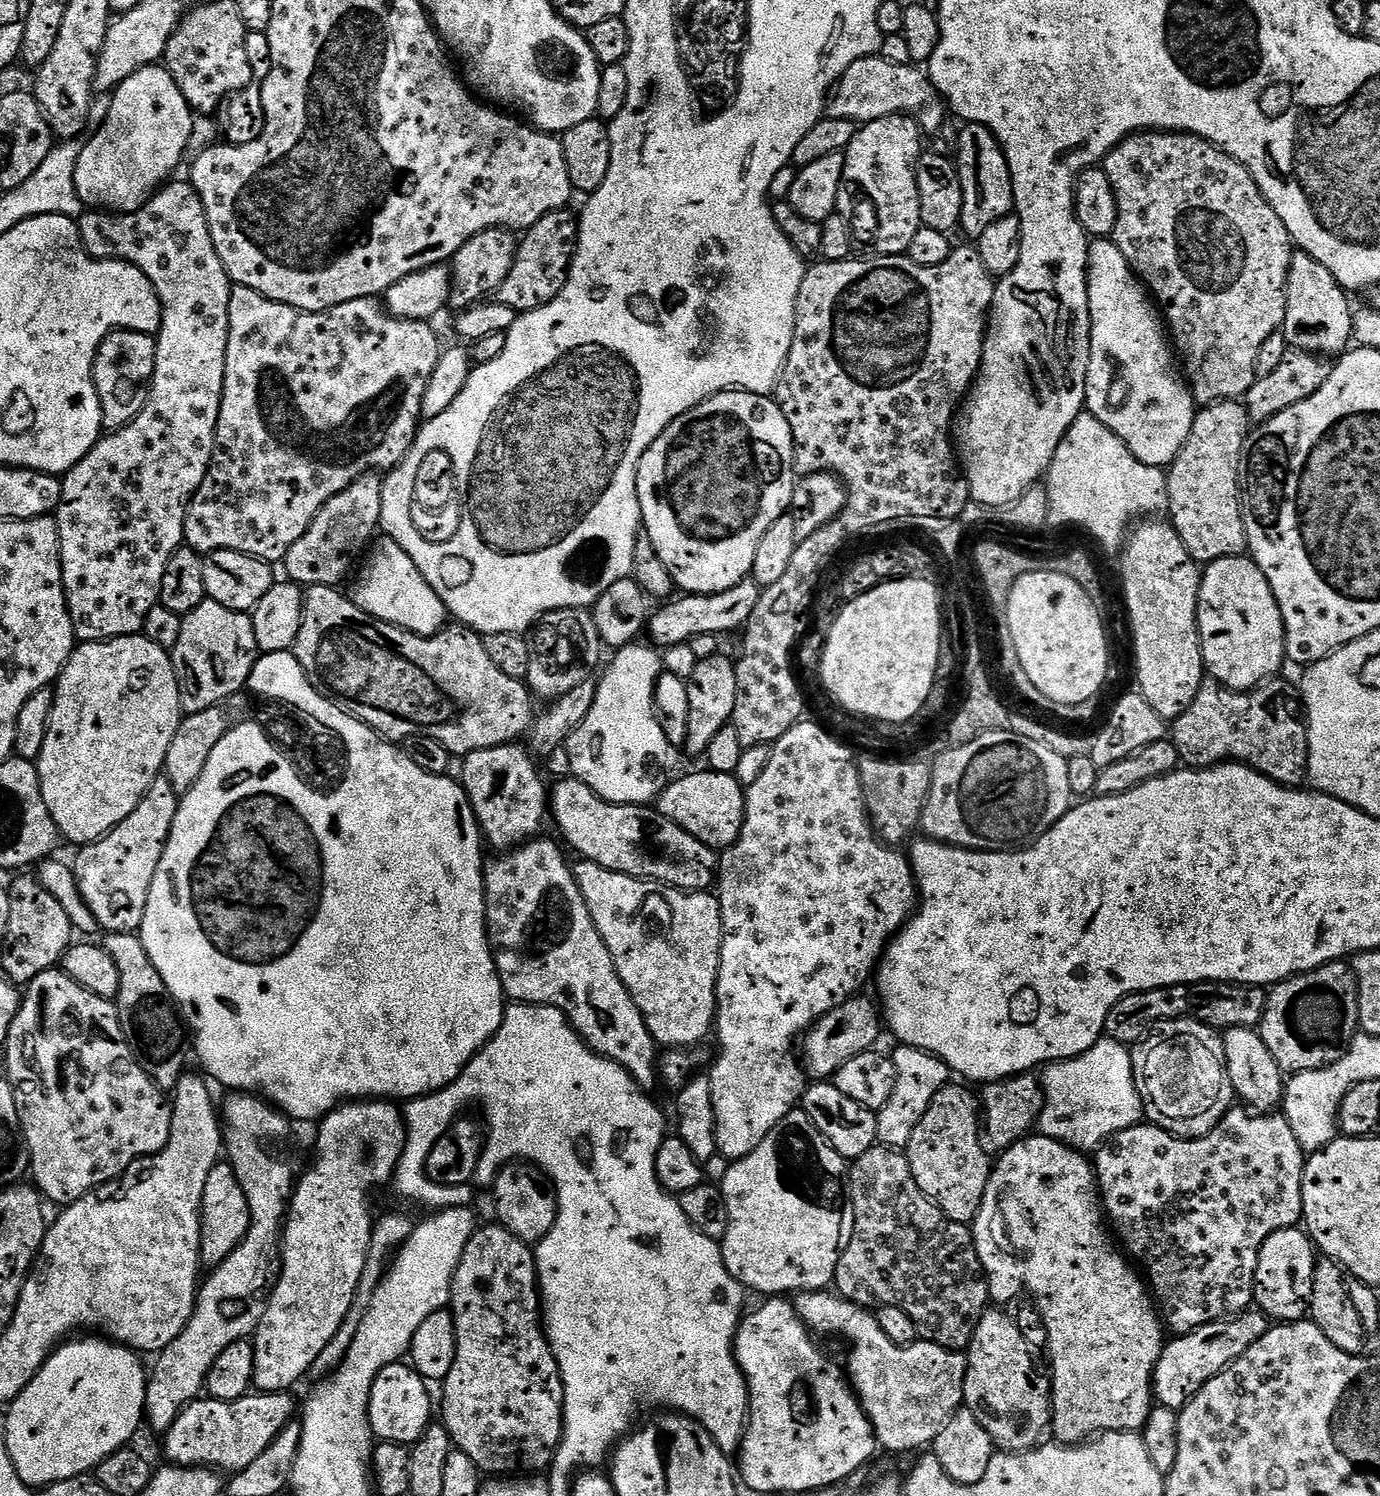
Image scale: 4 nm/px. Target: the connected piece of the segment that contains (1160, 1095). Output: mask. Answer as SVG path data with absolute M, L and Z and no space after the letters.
M1191 1018L1165 1020L1155 1030L1149 1031L1131 1053L1134 1082L1147 1123L1165 1128L1174 1136L1197 1140L1199 1136L1210 1134L1210 1130L1214 1130L1216 1123L1233 1107L1234 1093L1228 1077L1224 1042L1217 1029Z

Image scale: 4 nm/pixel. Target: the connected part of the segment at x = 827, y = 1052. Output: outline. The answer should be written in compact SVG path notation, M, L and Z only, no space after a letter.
M864 994L857 995L845 1004L838 1004L822 1018L818 1018L802 1037L802 1067L809 1077L816 1082L824 1082L835 1077L836 1071L850 1058L858 1054L873 1051L882 1032L882 1012L875 999L867 1000Z

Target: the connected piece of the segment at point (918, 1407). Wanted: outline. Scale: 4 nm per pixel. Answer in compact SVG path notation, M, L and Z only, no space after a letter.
M832 1290L818 1292L801 1292L795 1297L796 1312L804 1320L813 1333L837 1332L848 1339L848 1348L852 1357L846 1363L846 1375L851 1383L852 1391L864 1407L864 1413L870 1418L872 1429L876 1435L877 1445L888 1452L912 1452L915 1448L935 1445L938 1434L950 1422L955 1412L964 1404L964 1383L968 1369L968 1357L964 1352L952 1352L937 1344L917 1342L905 1348L890 1342L886 1334L882 1334L882 1326L878 1326L875 1315L859 1304L845 1300L843 1296Z

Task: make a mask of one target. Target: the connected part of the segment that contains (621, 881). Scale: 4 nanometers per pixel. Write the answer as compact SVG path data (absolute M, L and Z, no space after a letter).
M583 858L575 861L574 871L578 886L582 890L582 898L586 898L586 906L590 910L590 918L594 922L598 934L602 934L602 942L606 942L606 950L610 950L610 958L614 958L614 966L616 967L618 978L622 978L626 990L630 994L630 998L634 998L634 1002L644 1016L646 1026L656 1040L657 1045L663 1046L668 1050L673 1048L687 1048L692 1050L700 1046L696 1044L702 1043L707 1036L709 1039L716 1019L716 979L718 978L720 951L722 950L722 938L724 937L722 910L720 909L719 899L708 890L702 892L685 892L682 888L672 888L668 884L661 884L659 880L640 880L630 874L611 872Z

